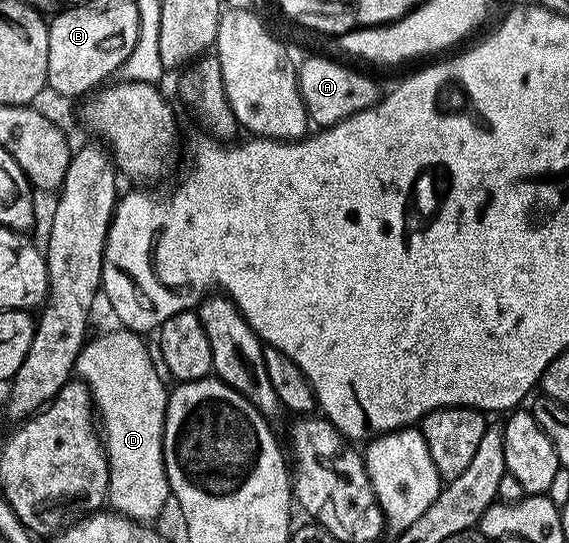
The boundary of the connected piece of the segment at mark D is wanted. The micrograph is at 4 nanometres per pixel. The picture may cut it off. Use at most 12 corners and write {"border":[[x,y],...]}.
{"border":[[132,330],[86,341],[108,505],[149,524],[171,498],[169,390]]}

